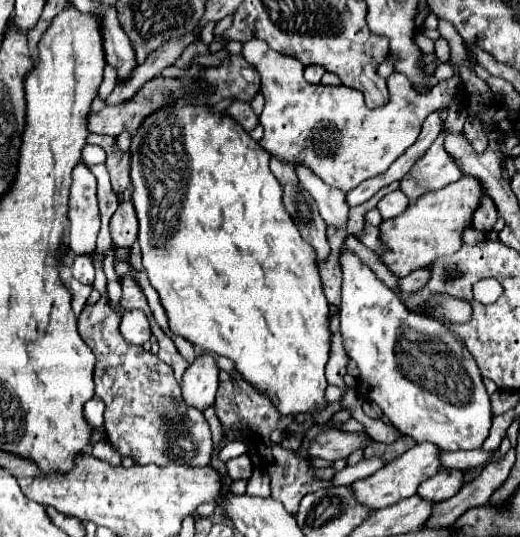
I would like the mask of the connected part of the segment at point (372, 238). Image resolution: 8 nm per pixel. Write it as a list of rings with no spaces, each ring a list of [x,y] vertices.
[[[366,224],[362,236],[356,236],[356,238],[358,238],[366,248],[370,248],[370,250],[382,248],[382,244],[380,244],[380,240],[378,240],[378,228],[374,228],[374,226],[370,226],[370,224]]]

